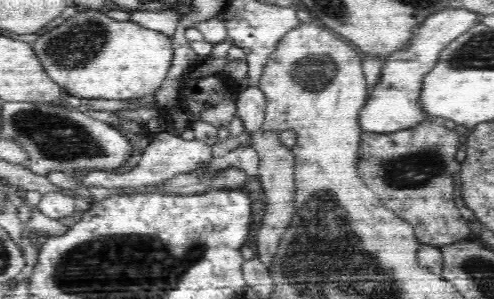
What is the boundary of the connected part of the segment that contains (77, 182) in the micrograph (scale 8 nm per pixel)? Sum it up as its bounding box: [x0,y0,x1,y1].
[47,132,213,189]

